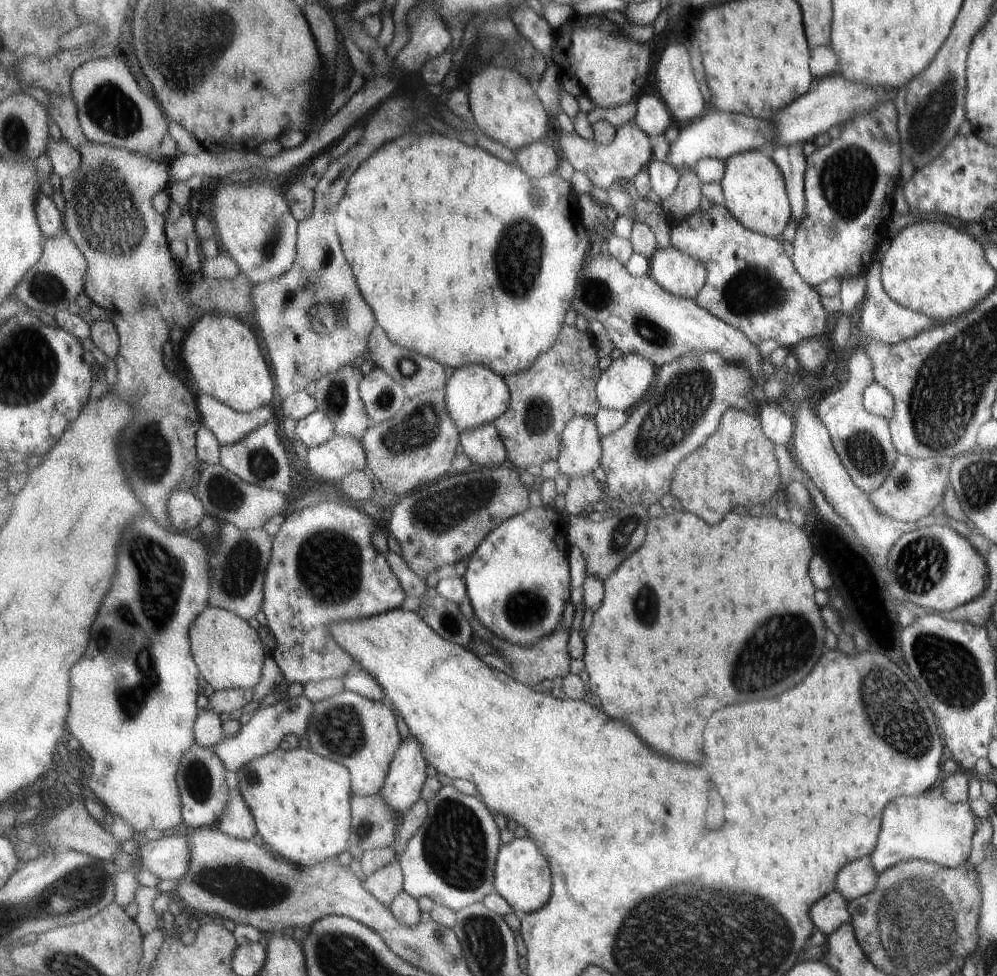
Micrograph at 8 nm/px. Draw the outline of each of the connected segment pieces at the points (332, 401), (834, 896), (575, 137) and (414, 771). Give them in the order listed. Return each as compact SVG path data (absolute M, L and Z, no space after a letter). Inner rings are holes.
M349 365L337 373L321 377L315 383L316 391L314 397L318 402L319 410L332 422L334 433L337 437L351 437L356 441L362 441L365 433L373 426L373 421L367 414L366 406L360 395L360 382L364 377L359 368Z
M827 893L819 901L815 901L808 910L814 930L819 930L825 936L837 930L838 926L850 922L846 902L839 893Z
M635 122L625 123L618 128L615 140L610 145L602 145L595 139L587 140L576 130L571 134L561 132L558 145L563 158L574 167L575 171L587 174L595 187L605 191L615 183L625 183L631 178L634 179L654 159L652 138Z
M414 735L403 740L388 772L386 785L380 792L385 802L394 810L397 820L401 820L420 800L425 781L428 779L428 762L419 741Z

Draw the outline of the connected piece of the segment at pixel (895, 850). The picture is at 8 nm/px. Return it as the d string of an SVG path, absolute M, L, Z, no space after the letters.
M927 793L914 797L897 797L893 802L885 806L881 812L880 827L877 833L877 840L873 850L868 854L868 861L875 874L879 874L883 869L889 868L898 862L909 859L921 859L946 869L959 866L969 855L970 842L973 832L976 830L975 816L968 807L969 799L962 803L950 803L943 797L933 798Z

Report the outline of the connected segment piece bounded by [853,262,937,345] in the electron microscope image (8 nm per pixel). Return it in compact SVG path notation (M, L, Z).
M872 262L869 270L864 275L864 279L866 282L865 296L853 317L854 320L859 320L861 323L860 332L865 338L868 338L869 340L875 339L880 343L892 345L897 341L902 341L916 335L918 332L929 328L931 325L937 324L937 322L921 313L913 312L912 310L895 304L887 294L885 294L880 283L879 263Z

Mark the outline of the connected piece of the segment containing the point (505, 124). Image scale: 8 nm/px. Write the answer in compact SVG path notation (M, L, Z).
M489 63L482 68L482 72L475 73L470 78L467 93L470 98L470 107L476 118L476 124L491 138L503 143L511 150L518 151L524 146L543 141L549 132L549 114L544 102L540 99L536 90L536 84L522 75L513 66L492 66Z

